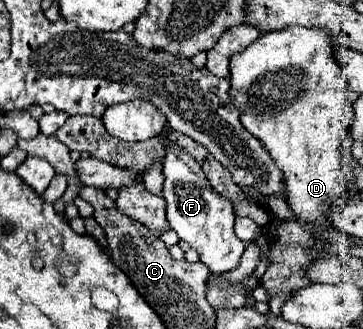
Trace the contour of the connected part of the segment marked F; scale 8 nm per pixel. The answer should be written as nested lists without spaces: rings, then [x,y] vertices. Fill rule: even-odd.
[[[171,147],[163,161],[165,189],[163,197],[167,201],[167,219],[177,231],[179,239],[187,241],[199,253],[201,261],[209,267],[213,275],[227,275],[239,265],[241,255],[247,249],[247,241],[241,241],[233,233],[233,205],[227,197],[219,195],[207,181],[201,165],[183,149]]]

